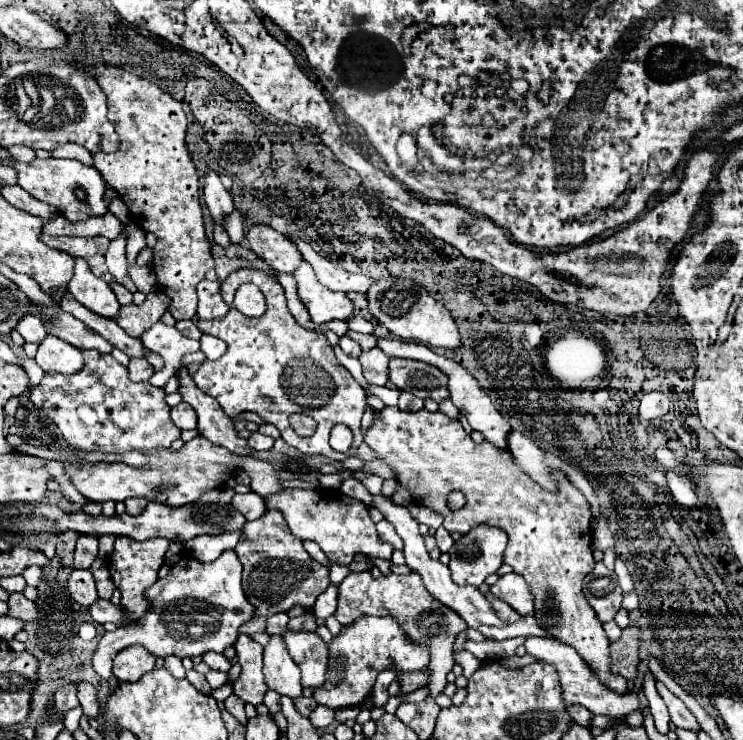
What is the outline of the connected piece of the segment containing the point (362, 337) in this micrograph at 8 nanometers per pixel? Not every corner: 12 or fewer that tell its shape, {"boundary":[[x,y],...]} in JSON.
{"boundary":[[348,330],[346,336],[356,340],[362,350],[376,346],[374,334],[358,334]]}

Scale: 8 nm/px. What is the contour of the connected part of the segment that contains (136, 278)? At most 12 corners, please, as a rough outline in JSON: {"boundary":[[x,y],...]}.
{"boundary":[[132,268],[130,278],[144,294],[156,290],[150,268]]}

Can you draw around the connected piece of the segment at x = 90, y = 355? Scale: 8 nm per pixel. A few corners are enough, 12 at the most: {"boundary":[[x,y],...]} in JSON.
{"boundary":[[82,350],[30,390],[84,452],[170,448],[164,388]]}

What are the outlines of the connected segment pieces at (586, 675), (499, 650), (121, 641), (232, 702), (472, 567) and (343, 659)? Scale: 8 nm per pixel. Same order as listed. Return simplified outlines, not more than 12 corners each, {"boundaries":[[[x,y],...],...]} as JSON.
{"boundaries":[[[528,636],[526,654],[556,668],[566,704],[628,716],[636,694],[610,692],[574,648]],[[522,636],[512,640],[468,640],[464,648],[478,660],[514,656],[524,642]],[[234,550],[182,554],[146,590],[140,628],[106,632],[108,680],[134,644],[154,656],[224,652],[254,618]],[[228,696],[224,708],[240,722],[246,724],[244,700]],[[476,524],[448,552],[452,580],[480,586],[502,566],[508,536]],[[362,618],[330,644],[314,700],[360,706],[378,672],[426,666],[390,618]]]}

